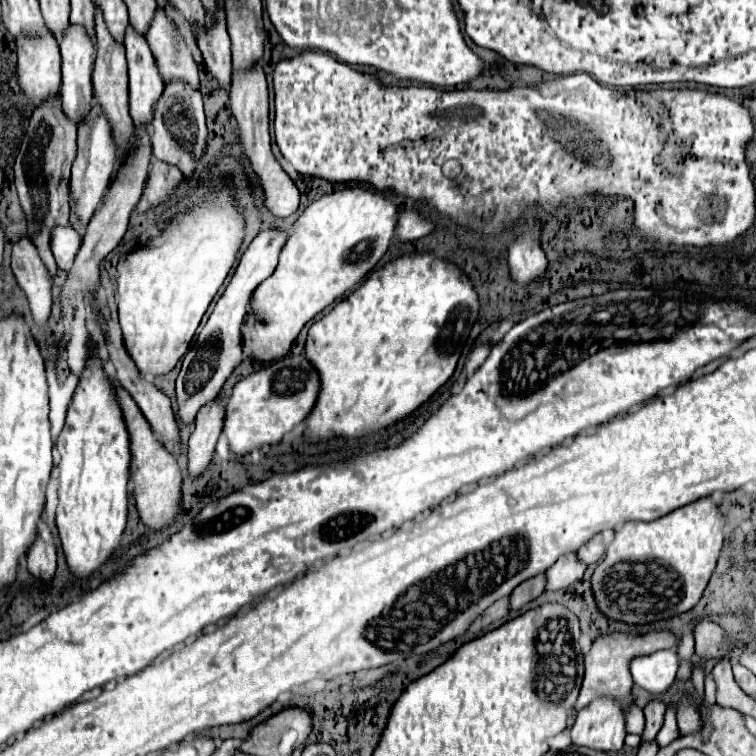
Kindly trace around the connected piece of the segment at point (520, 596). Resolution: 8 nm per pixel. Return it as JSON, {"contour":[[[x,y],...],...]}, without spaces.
{"contour":[[[545,574],[543,576],[535,576],[533,580],[525,580],[523,584],[519,584],[519,588],[515,588],[515,592],[511,592],[509,598],[509,610],[521,610],[525,604],[533,602],[537,596],[543,594],[545,588]]]}

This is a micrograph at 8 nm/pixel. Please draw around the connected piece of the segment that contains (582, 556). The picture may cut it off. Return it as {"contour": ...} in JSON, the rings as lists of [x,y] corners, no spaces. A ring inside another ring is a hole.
{"contour":[[[595,536],[595,540],[589,540],[583,548],[579,548],[577,552],[577,558],[583,562],[583,564],[595,564],[601,560],[605,548],[603,548],[603,542],[601,542],[601,536]]]}

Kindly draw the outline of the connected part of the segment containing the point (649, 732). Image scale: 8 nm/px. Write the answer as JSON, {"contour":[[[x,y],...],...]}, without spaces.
{"contour":[[[653,700],[647,704],[647,708],[643,710],[645,712],[645,730],[643,730],[643,736],[641,736],[641,744],[649,742],[649,750],[655,750],[657,754],[657,744],[651,742],[655,740],[657,732],[661,730],[663,726],[663,716],[665,716],[665,704],[659,702],[659,700]]]}

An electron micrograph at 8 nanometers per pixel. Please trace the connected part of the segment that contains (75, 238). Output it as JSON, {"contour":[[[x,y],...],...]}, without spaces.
{"contour":[[[57,228],[55,236],[51,236],[51,250],[61,270],[67,270],[75,260],[75,254],[81,248],[83,236],[73,228]]]}

